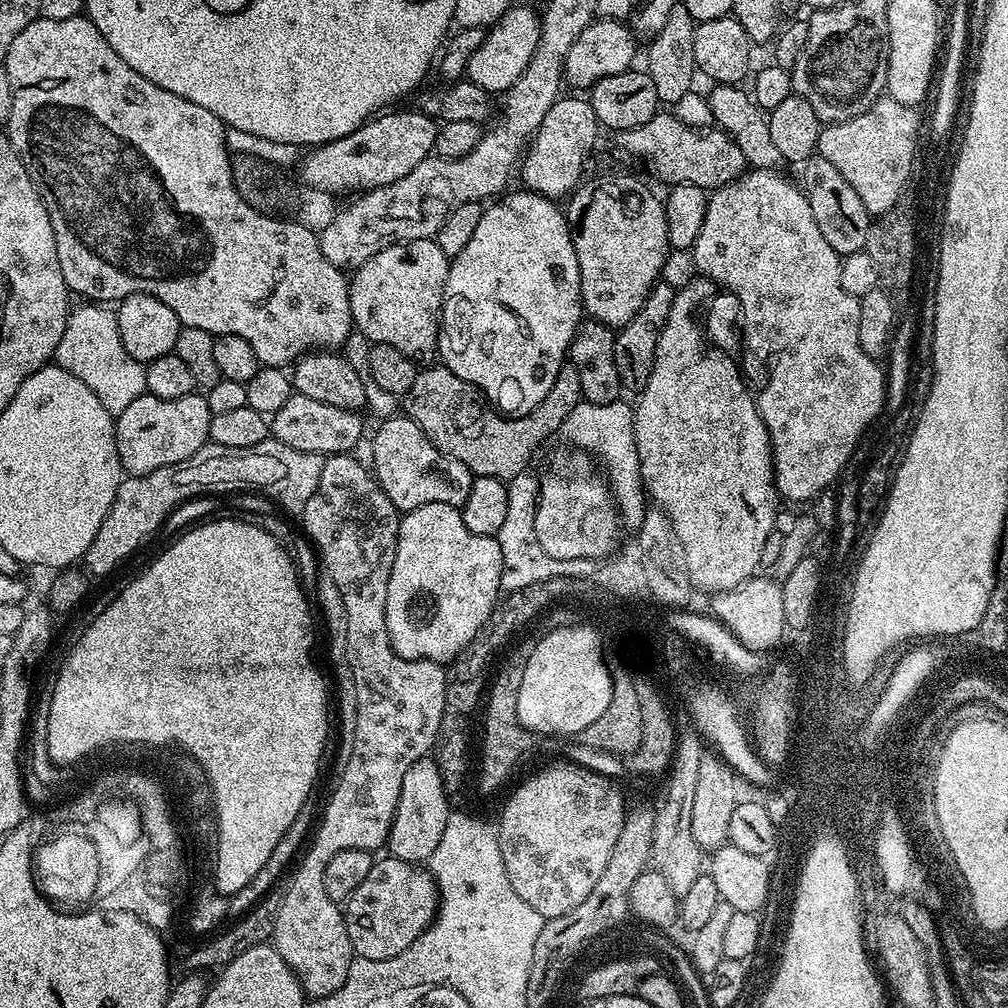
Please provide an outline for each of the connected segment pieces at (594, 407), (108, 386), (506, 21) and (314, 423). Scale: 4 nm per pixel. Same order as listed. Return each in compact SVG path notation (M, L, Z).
M623 399L609 404L581 402L574 406L574 410L570 410L570 418L566 418L562 432L563 435L568 435L568 440L574 447L600 459L605 472L603 475L612 499L616 502L616 511L620 513L621 521L627 527L629 524L629 529L635 530L639 528L646 511L646 492L644 480L640 476L640 459L636 449L634 408L631 403L624 403Z
M88 302L69 315L66 330L62 334L62 342L56 347L55 363L74 374L106 406L106 410L118 414L130 406L139 396L146 392L145 365L139 364L130 354L126 354L126 346L122 346L122 338L118 334L116 313L111 307L101 306L96 302Z
M512 7L509 12L501 14L499 20L487 29L485 40L469 59L467 79L488 93L507 93L508 88L514 86L514 82L518 82L522 70L526 70L539 41L540 16L528 8Z
M294 394L270 418L271 439L282 442L299 452L309 452L322 457L337 454L348 454L360 440L364 432L364 424L357 413L342 410L338 406L326 406L326 402L318 402L314 398Z

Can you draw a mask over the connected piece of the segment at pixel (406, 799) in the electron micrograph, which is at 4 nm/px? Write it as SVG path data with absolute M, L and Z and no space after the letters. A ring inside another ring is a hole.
M425 758L414 762L402 778L402 790L398 794L398 806L394 810L392 825L388 831L387 851L395 859L409 862L424 862L434 854L438 842L442 842L442 830L446 830L448 813L448 796L446 785L440 777L440 768L435 759Z

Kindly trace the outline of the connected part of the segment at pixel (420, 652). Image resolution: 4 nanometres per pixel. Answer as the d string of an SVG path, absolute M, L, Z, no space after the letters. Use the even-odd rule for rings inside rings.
M434 502L426 506L418 506L413 512L403 513L400 517L400 529L396 535L394 566L390 574L386 606L384 607L386 610L386 626L390 634L392 648L403 660L432 660L441 666L455 660L465 648L471 645L473 640L481 635L482 629L489 623L493 608L497 605L498 597L502 592L500 579L503 576L503 572L502 550L499 548L497 537L470 534L470 530L466 530L466 522L460 516L460 509L454 506L446 506L442 502Z

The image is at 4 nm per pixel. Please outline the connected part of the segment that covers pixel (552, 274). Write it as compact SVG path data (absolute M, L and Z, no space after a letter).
M519 191L500 198L505 200L497 199L493 208L485 207L474 238L451 261L448 285L444 287L444 307L440 310L438 345L443 367L480 389L508 416L524 416L546 398L550 386L554 386L554 378L558 378L558 370L566 363L576 327L582 322L580 271L567 215L561 209L559 212L547 196Z

